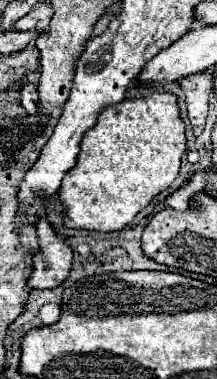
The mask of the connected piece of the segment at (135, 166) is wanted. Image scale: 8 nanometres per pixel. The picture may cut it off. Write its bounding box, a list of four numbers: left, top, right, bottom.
[59,93,185,231]

